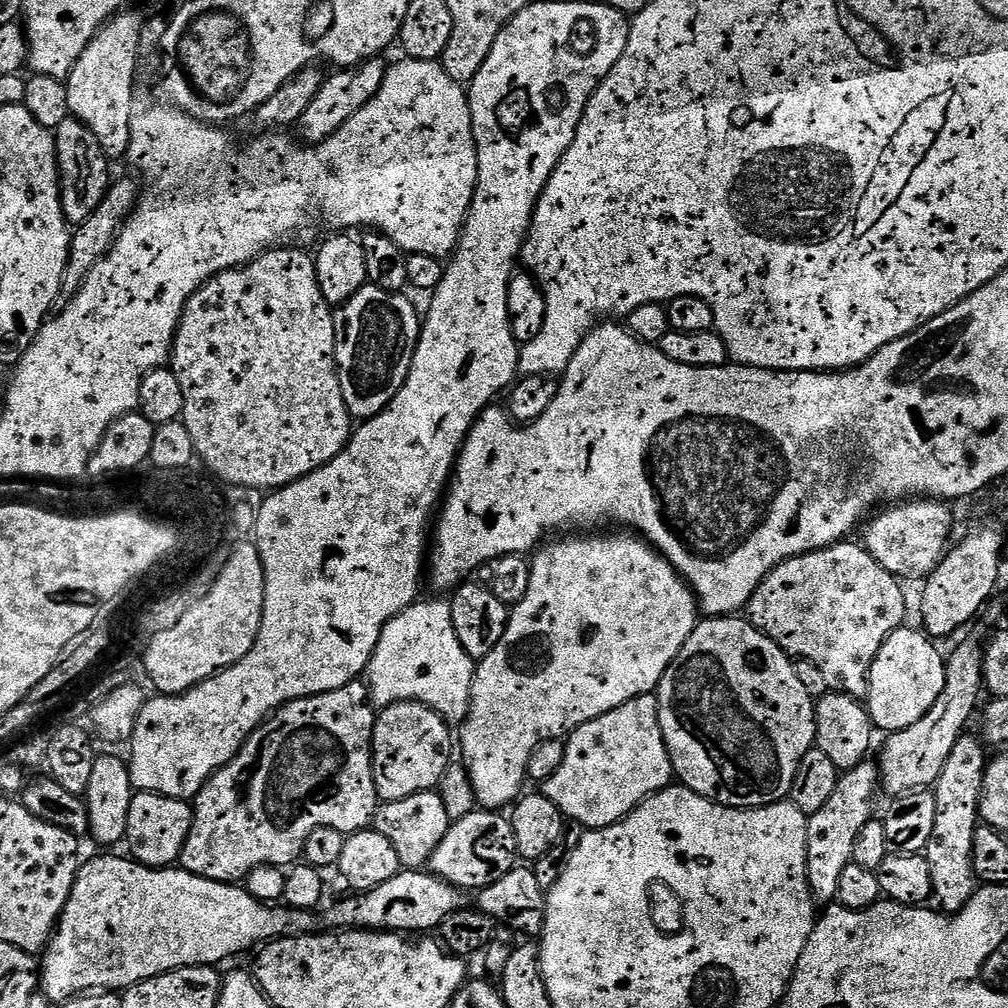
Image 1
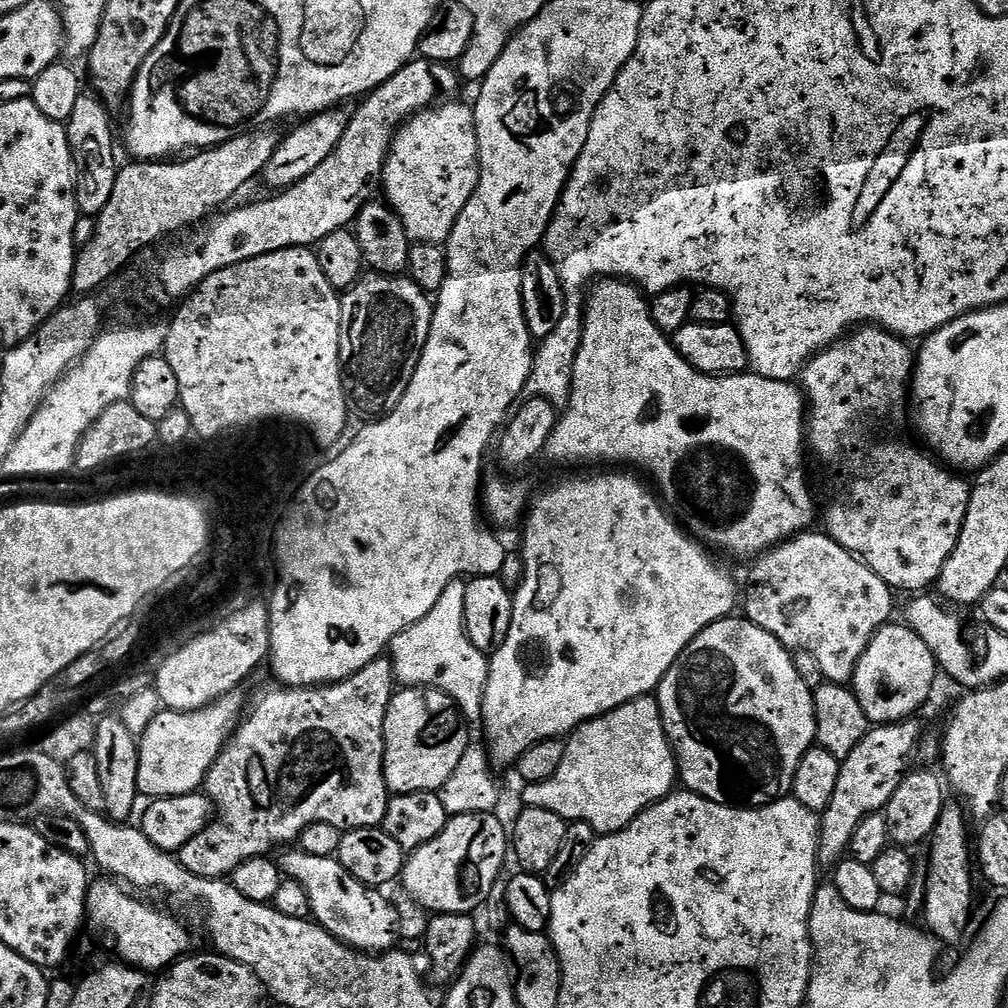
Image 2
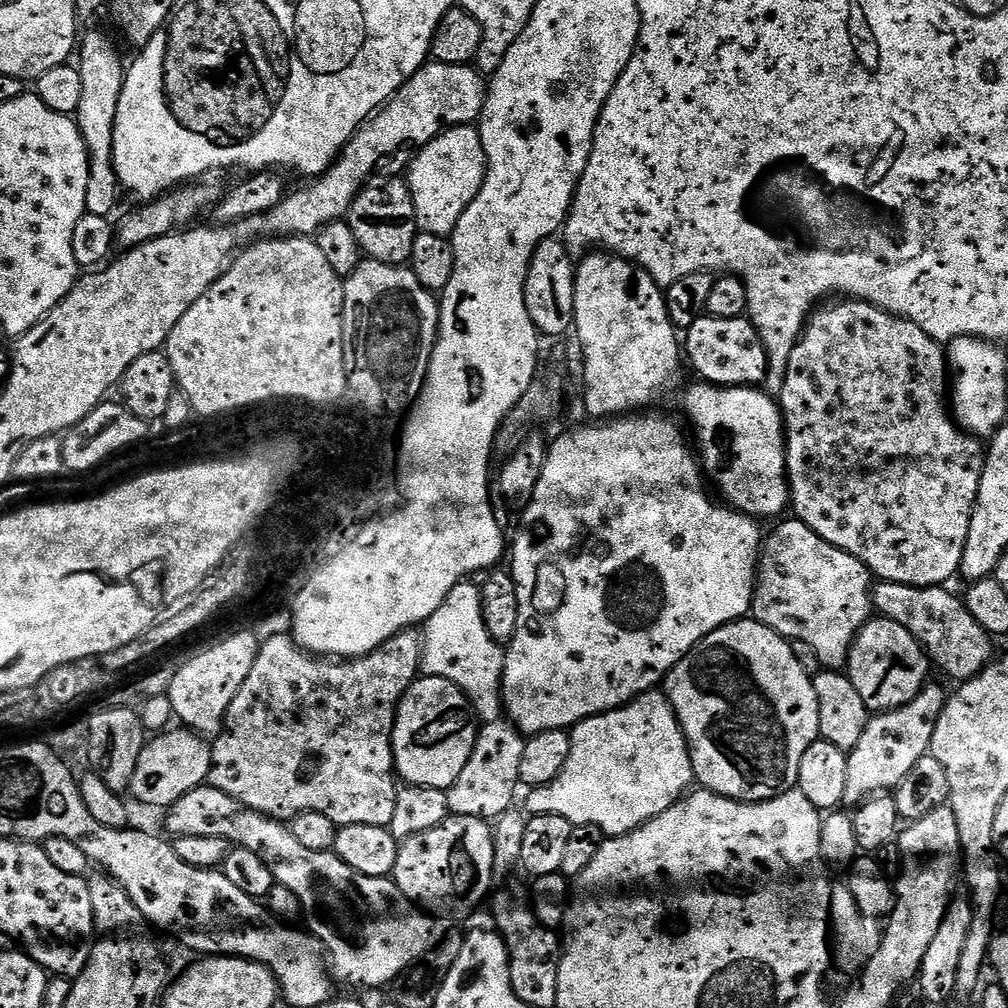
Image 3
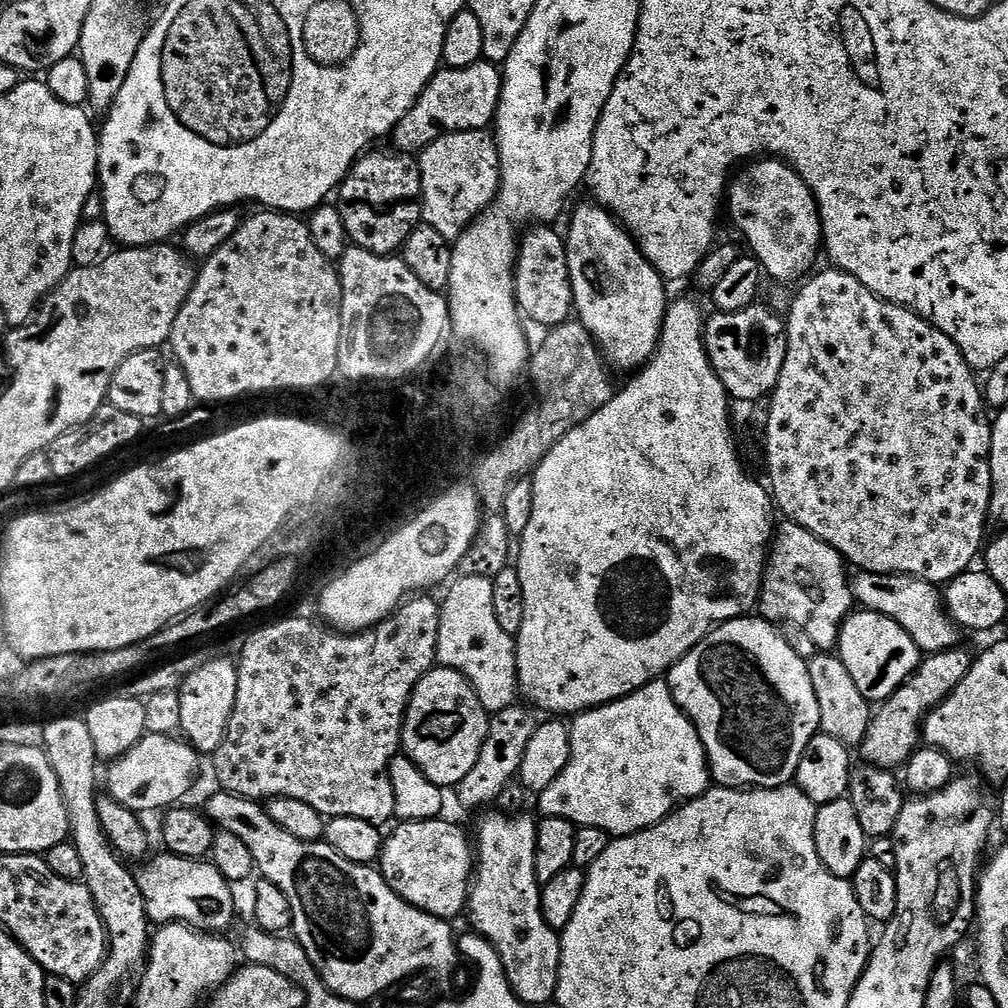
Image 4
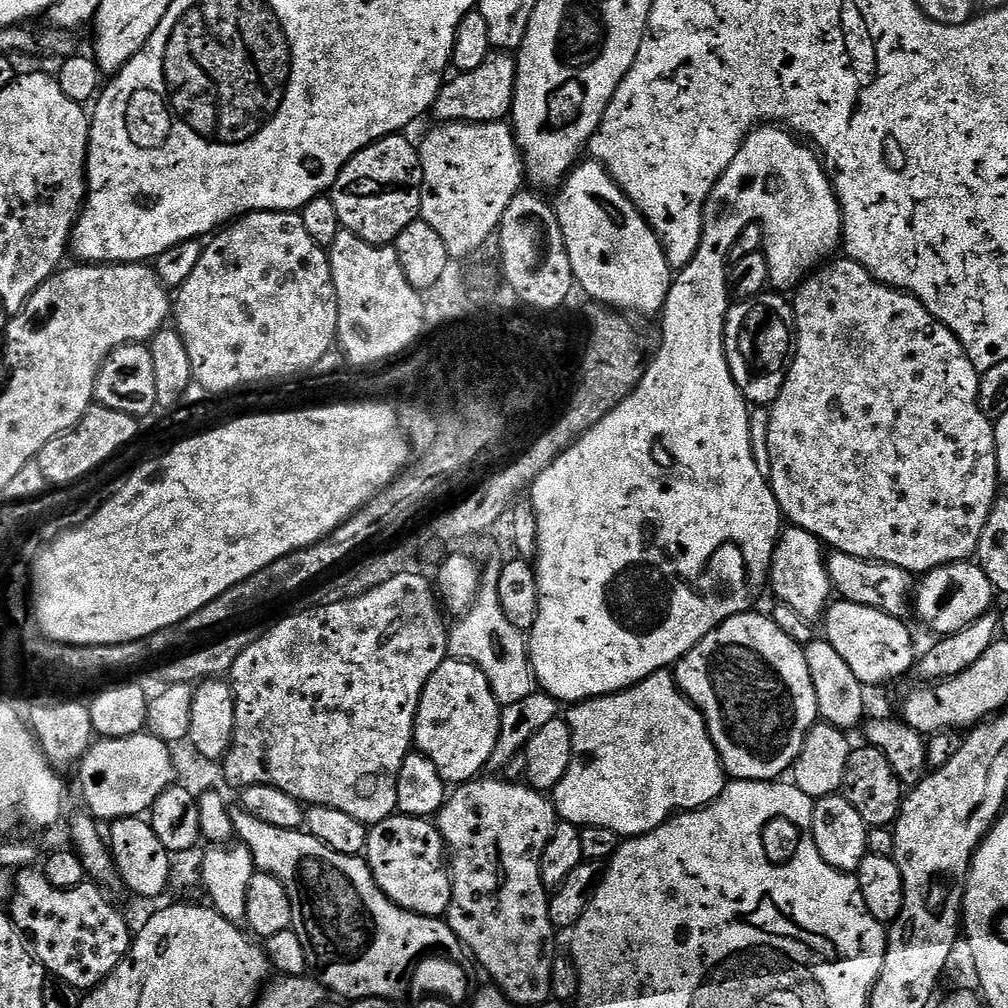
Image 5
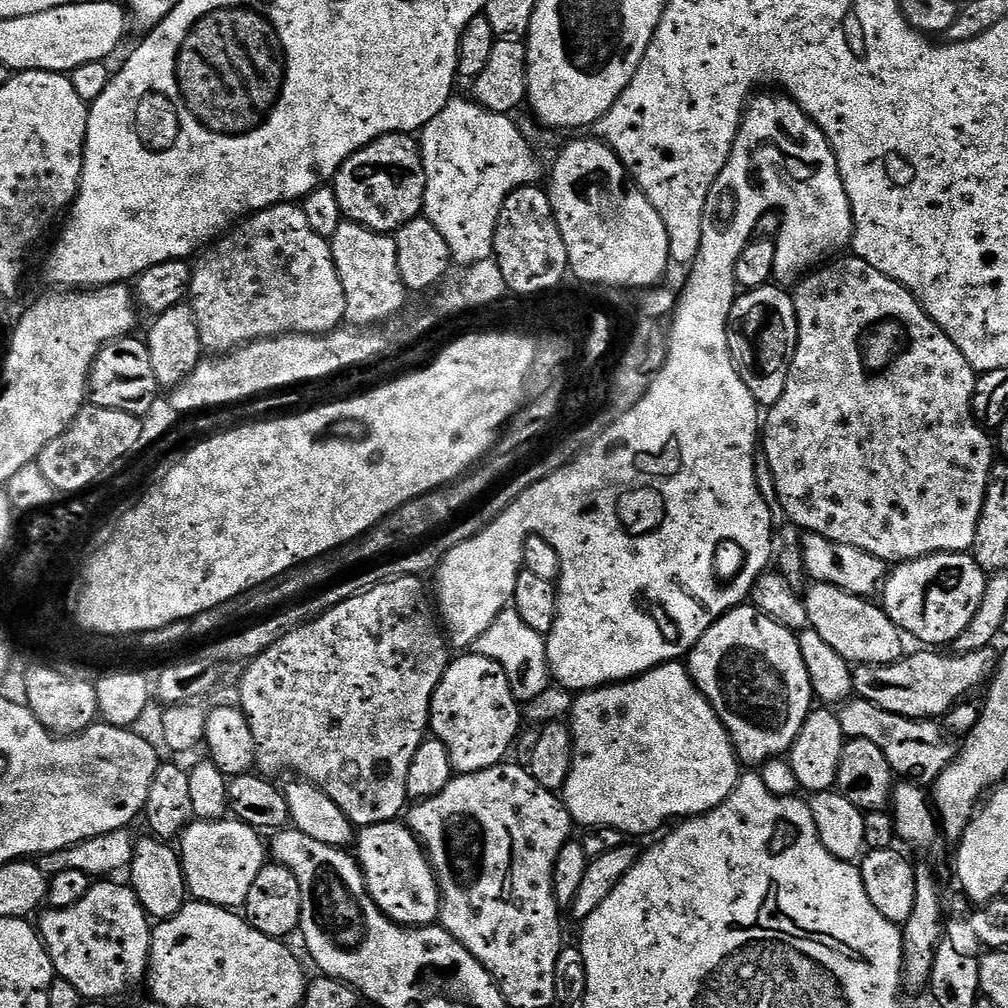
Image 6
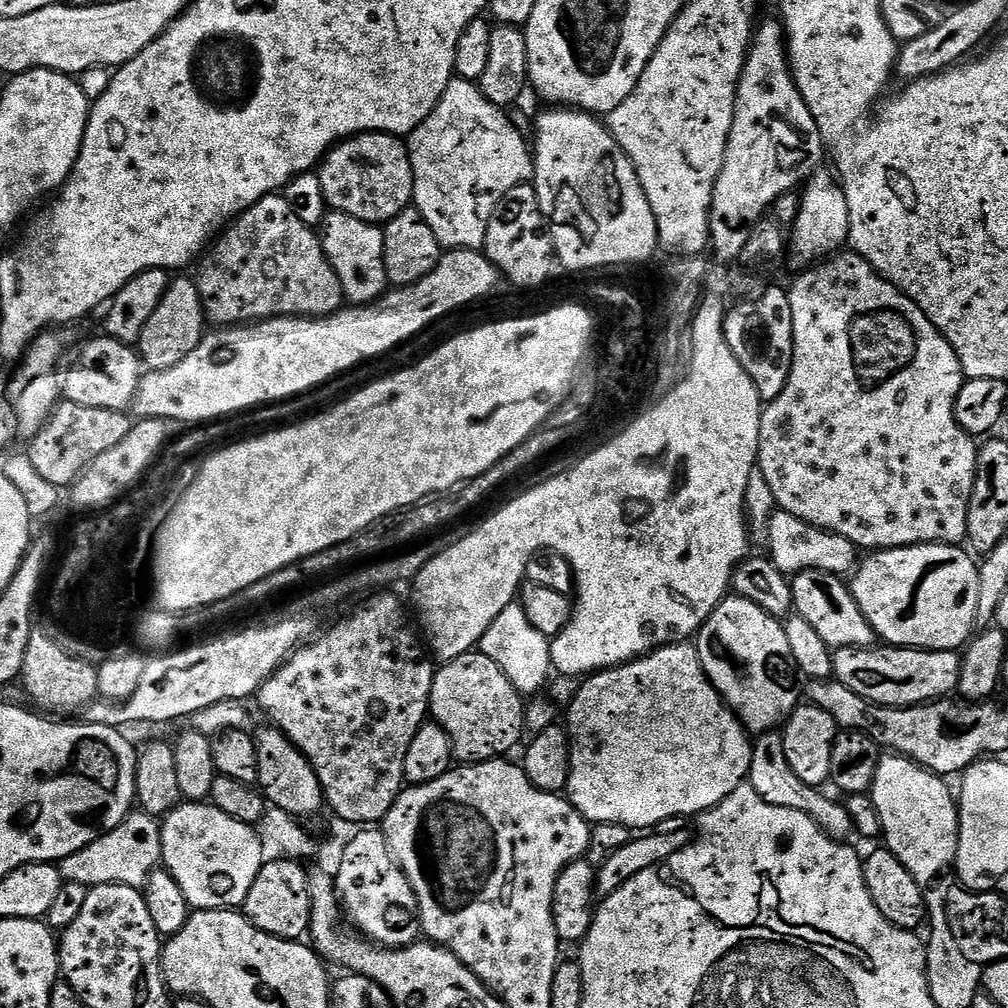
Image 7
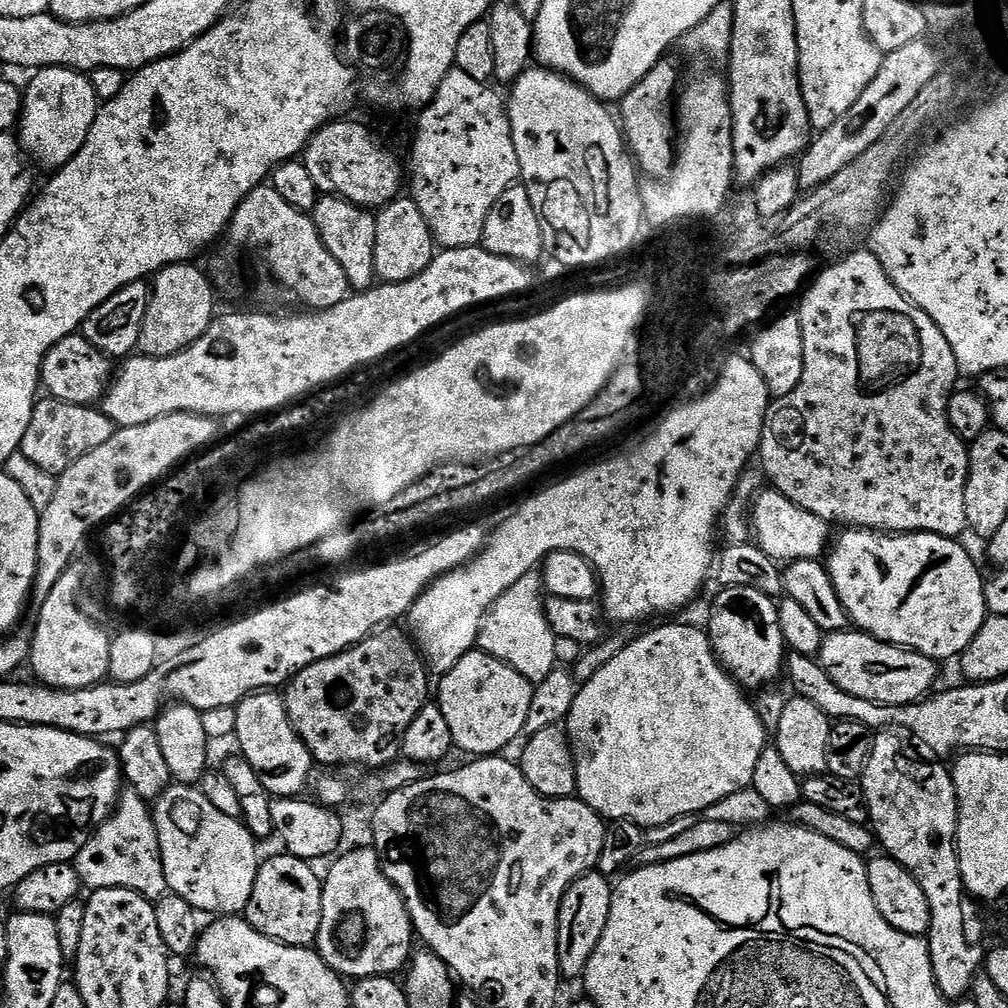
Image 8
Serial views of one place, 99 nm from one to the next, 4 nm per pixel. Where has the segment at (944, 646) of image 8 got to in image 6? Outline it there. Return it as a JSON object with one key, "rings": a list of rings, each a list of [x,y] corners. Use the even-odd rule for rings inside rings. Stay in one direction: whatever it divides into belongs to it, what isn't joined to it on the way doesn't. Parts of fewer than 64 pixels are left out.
{"rings":[[[937,552],[934,556],[897,563],[884,582],[882,607],[901,633],[921,640],[924,643],[921,645],[951,645],[958,634],[970,626],[970,618],[974,618],[978,606],[982,606],[982,594],[987,585],[988,576],[978,566],[975,556],[963,552]]]}

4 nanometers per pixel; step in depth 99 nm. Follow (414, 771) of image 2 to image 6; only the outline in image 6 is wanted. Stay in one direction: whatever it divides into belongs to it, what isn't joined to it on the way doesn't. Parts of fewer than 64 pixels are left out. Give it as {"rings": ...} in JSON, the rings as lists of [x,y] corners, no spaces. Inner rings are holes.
{"rings":[[[460,654],[449,663],[432,695],[430,732],[442,742],[457,773],[501,763],[522,731],[522,708],[510,690],[506,670],[485,656]]]}

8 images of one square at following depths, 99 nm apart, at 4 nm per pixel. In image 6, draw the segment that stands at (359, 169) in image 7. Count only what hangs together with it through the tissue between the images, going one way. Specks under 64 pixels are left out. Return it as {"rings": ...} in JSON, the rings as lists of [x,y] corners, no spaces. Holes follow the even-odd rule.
{"rings":[[[402,132],[378,137],[341,166],[335,174],[334,187],[338,206],[351,223],[361,224],[371,232],[395,234],[424,210],[426,174],[417,141]]]}

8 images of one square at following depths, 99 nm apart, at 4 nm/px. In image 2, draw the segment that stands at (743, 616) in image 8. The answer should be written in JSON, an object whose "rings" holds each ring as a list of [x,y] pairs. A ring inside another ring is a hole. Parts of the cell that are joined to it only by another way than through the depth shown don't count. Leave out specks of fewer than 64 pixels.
{"rings":[[[725,618],[714,622],[706,630],[702,630],[692,639],[690,646],[670,666],[670,670],[662,678],[658,689],[660,713],[664,719],[664,729],[668,735],[668,741],[672,744],[672,751],[676,754],[678,776],[683,787],[689,792],[697,792],[708,800],[719,804],[731,804],[733,806],[747,806],[750,808],[762,808],[765,804],[773,804],[776,800],[783,800],[792,791],[794,774],[798,770],[798,762],[808,753],[809,748],[816,744],[816,702],[813,689],[802,682],[798,670],[792,661],[792,652],[778,642],[766,630],[762,630],[756,624],[751,624],[746,618]]]}

